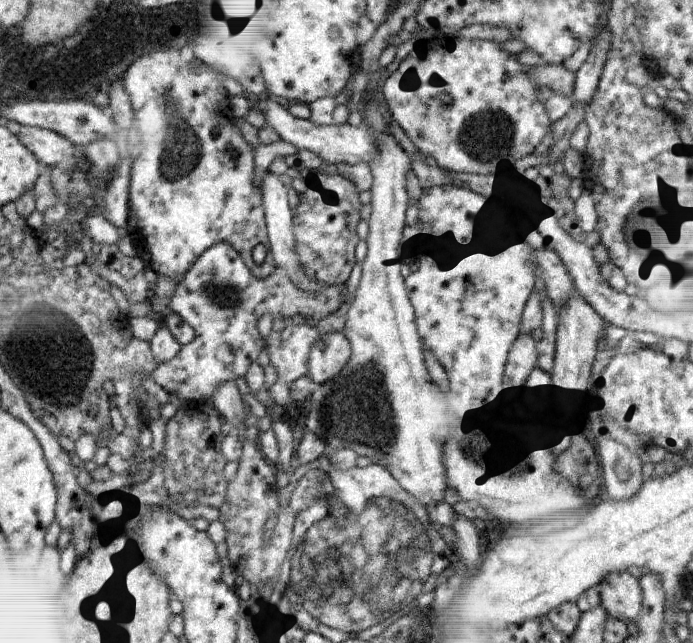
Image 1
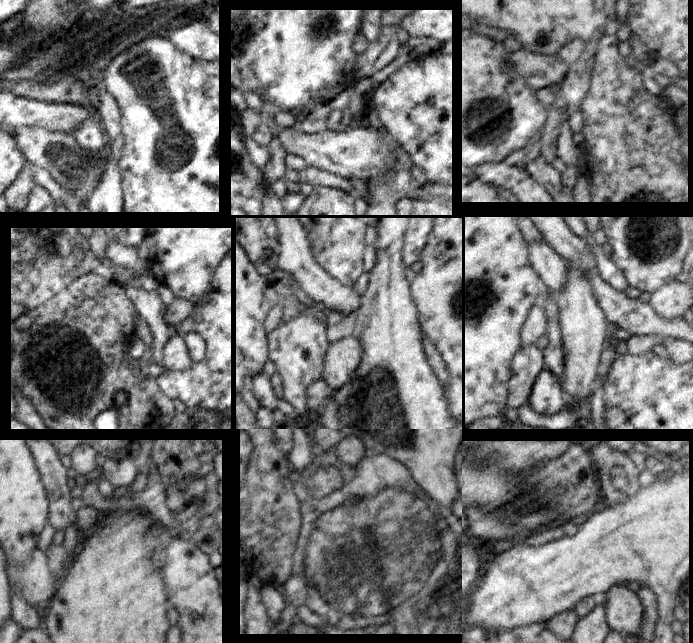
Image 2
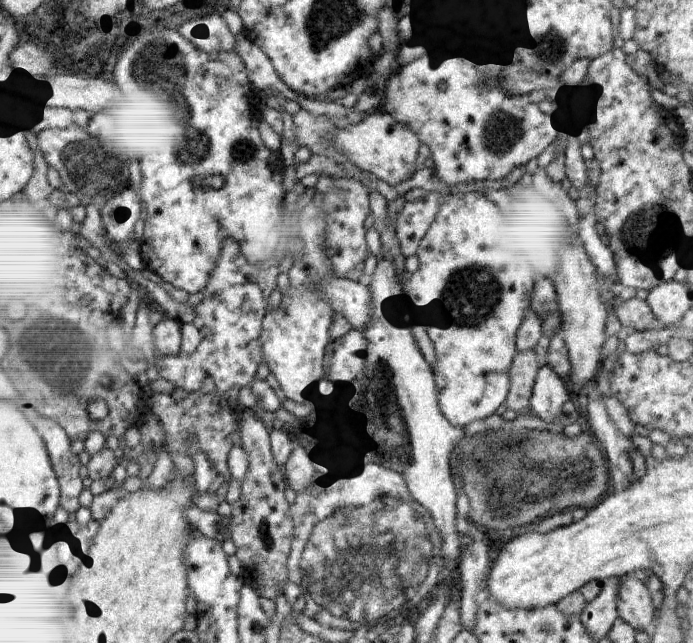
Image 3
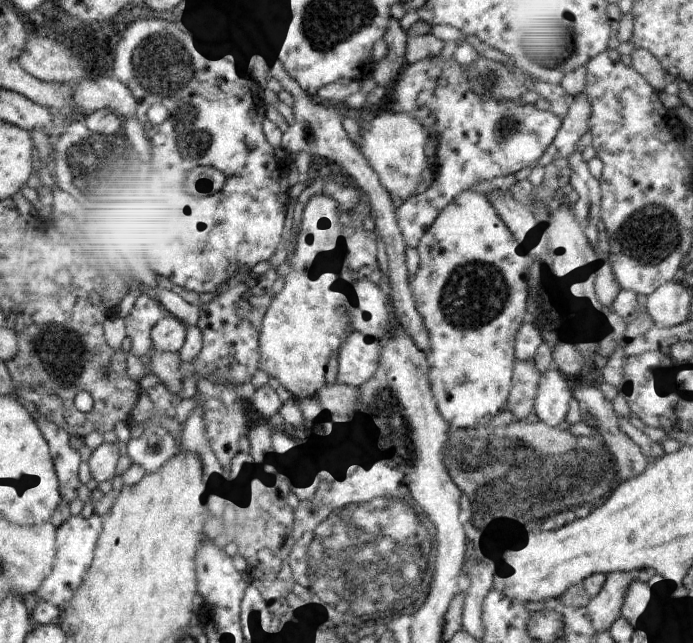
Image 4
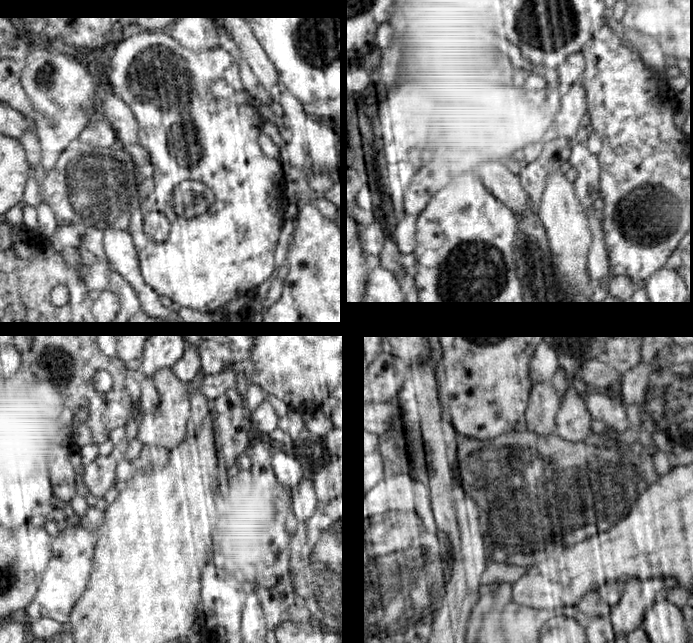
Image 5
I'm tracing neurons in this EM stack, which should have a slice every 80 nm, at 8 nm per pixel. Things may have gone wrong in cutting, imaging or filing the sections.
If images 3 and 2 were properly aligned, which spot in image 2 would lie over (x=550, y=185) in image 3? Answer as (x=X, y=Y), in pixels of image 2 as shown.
(x=544, y=172)

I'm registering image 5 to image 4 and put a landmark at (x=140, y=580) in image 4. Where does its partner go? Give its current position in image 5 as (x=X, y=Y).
(x=135, y=594)

